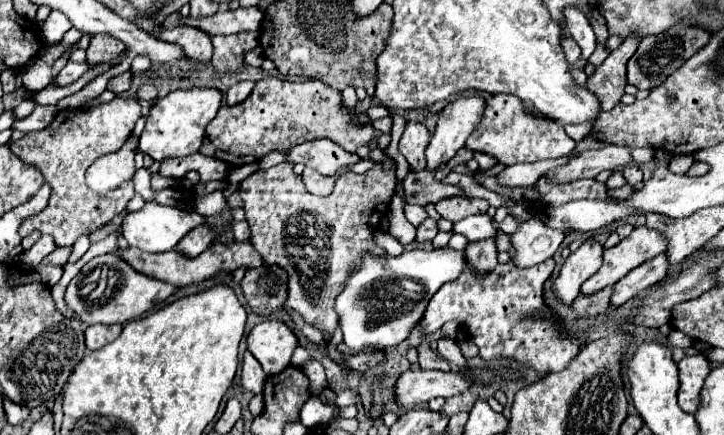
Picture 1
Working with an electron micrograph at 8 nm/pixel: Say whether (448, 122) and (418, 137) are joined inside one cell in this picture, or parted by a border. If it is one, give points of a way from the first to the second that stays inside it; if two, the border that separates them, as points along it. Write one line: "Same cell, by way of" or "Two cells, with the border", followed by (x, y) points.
Two cells, with the border (425, 170), (425, 151), (427, 145), (429, 145), (429, 143), (431, 142), (432, 134)

